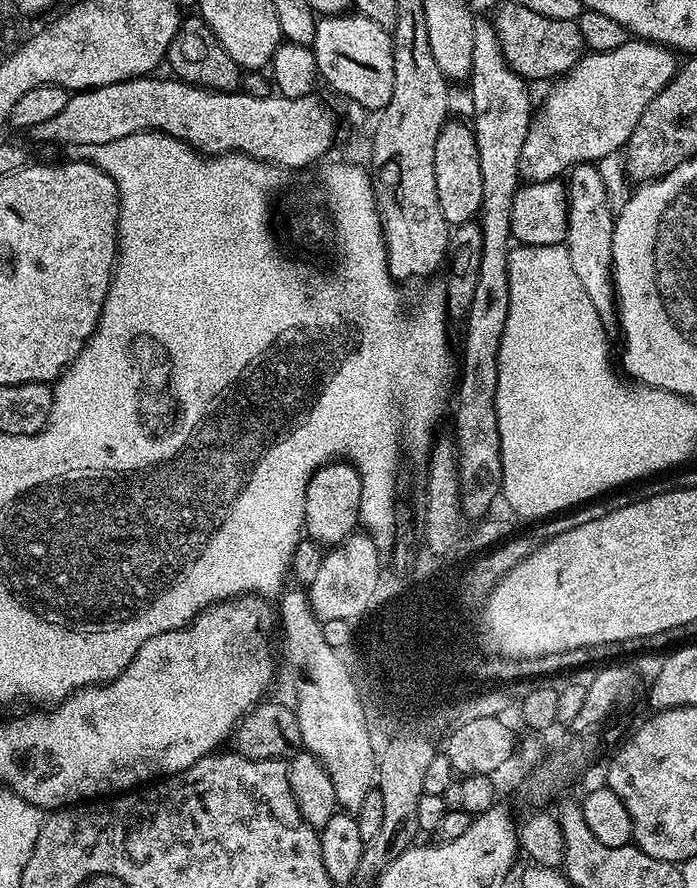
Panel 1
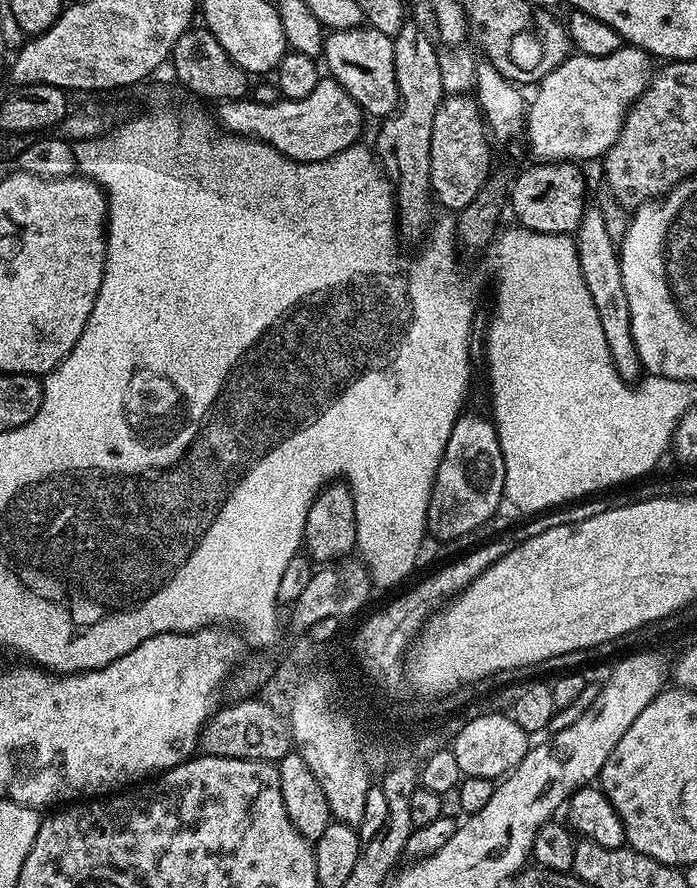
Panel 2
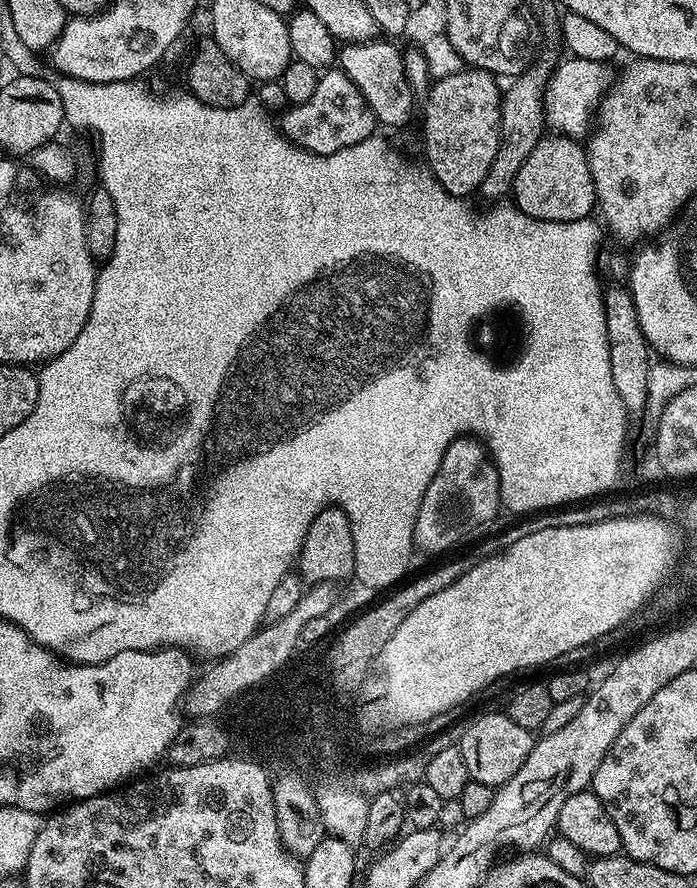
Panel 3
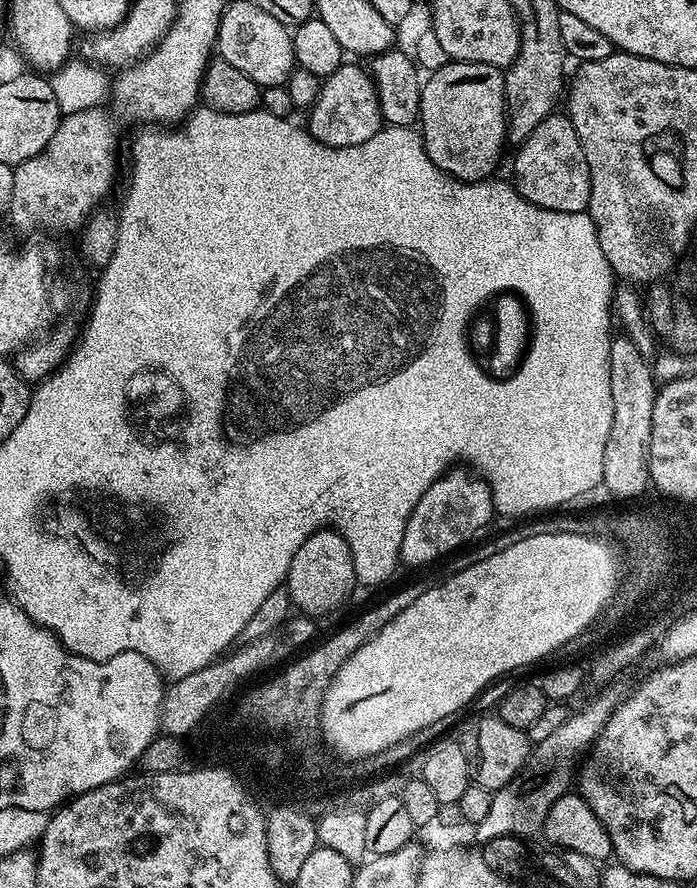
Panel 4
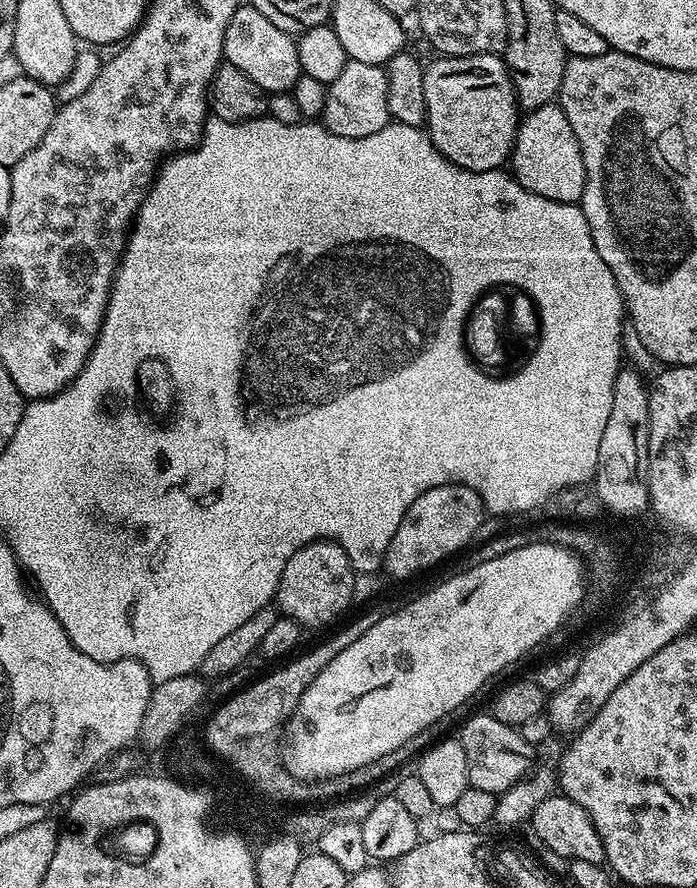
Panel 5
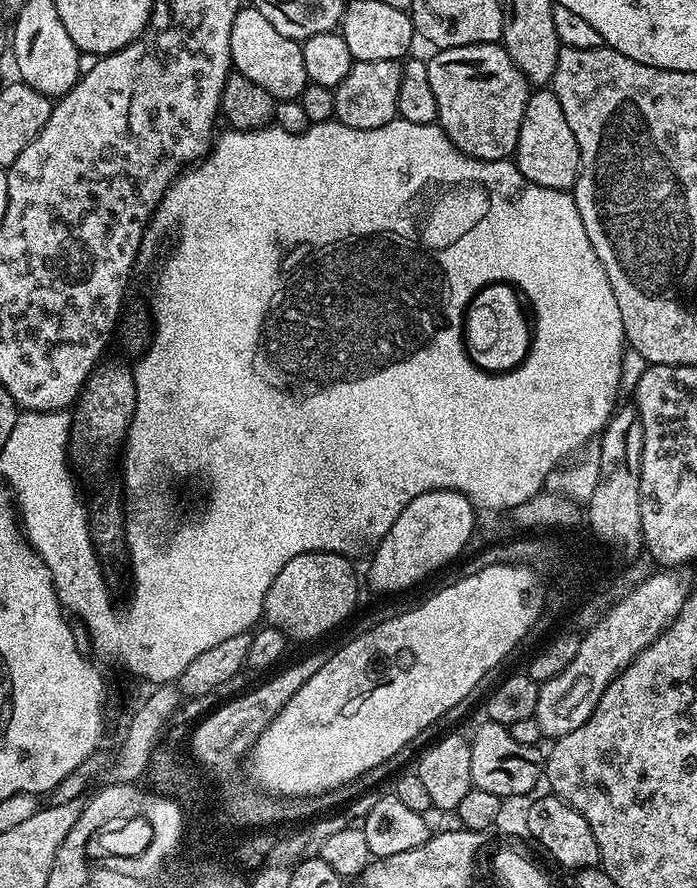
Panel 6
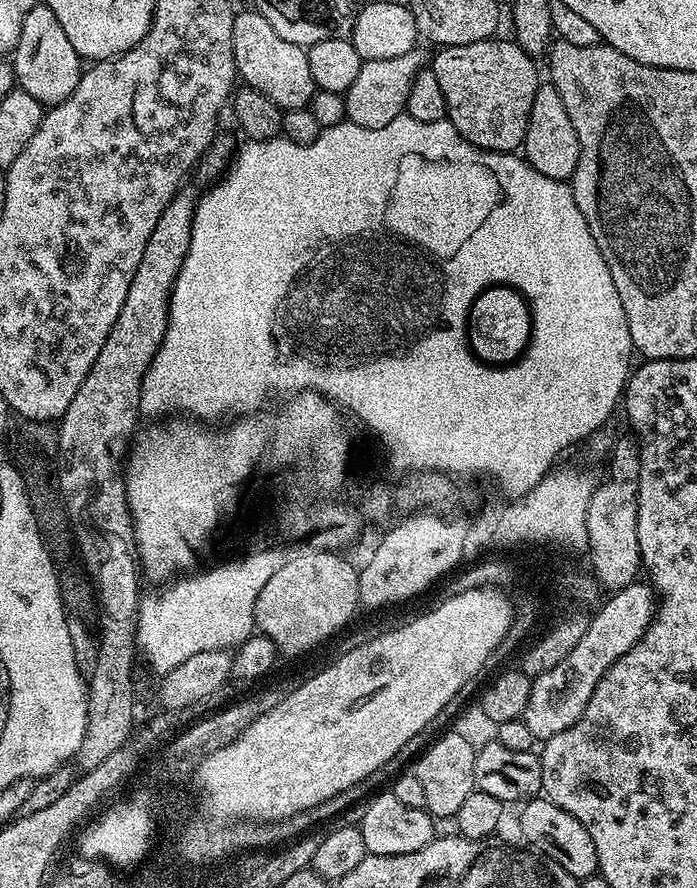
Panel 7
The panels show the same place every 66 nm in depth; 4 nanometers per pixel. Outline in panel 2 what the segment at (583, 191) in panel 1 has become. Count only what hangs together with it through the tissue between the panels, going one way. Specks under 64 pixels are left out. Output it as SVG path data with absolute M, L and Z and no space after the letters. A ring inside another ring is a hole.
M585 209L574 233L574 239L576 253L579 256L580 277L586 282L587 292L593 298L595 309L601 319L602 332L606 337L607 346L610 347L613 367L624 380L637 381L641 377L642 369L633 335L630 333L630 304L622 283L618 248L614 236L612 240L603 214L598 209Z

